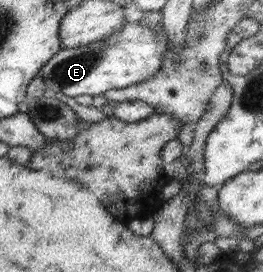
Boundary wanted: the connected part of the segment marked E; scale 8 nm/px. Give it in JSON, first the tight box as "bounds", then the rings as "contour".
{"bounds":[42,21,169,98],"contour":[[[123,21],[123,28],[110,35],[75,48],[62,48],[42,67],[44,84],[51,95],[61,93],[76,98],[78,95],[92,95],[131,87],[152,79],[163,66],[163,59],[169,44],[164,32],[153,30],[140,21]]]}

